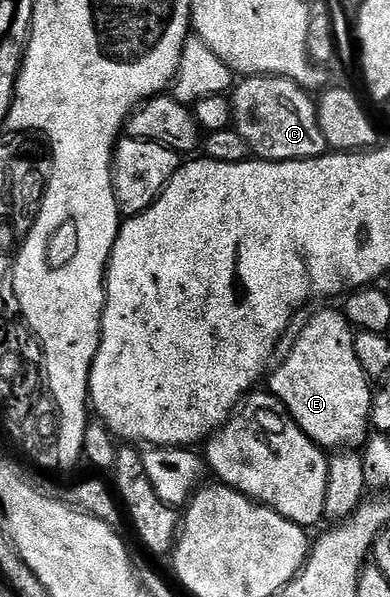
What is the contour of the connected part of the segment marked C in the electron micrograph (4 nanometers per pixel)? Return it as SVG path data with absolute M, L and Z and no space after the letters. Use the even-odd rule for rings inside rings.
M252 76L241 81L243 84L233 89L232 92L232 127L234 131L240 134L240 138L244 138L244 142L248 142L251 153L259 160L315 160L318 156L327 155L326 139L320 130L320 122L318 121L318 110L315 101L310 101L311 93L298 85L295 80L285 80L282 76Z

